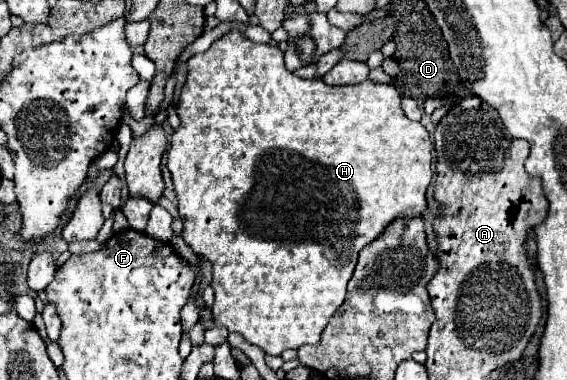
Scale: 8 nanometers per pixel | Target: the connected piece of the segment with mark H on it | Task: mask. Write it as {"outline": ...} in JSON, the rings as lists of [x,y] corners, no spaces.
{"outline":[[[230,31],[216,39],[206,53],[188,59],[188,79],[180,95],[178,117],[180,127],[174,131],[168,149],[168,171],[172,173],[174,189],[178,195],[178,213],[184,223],[184,241],[194,253],[212,263],[214,279],[214,323],[228,331],[240,333],[248,343],[260,347],[268,355],[280,355],[284,349],[298,349],[300,345],[316,345],[330,317],[338,311],[346,297],[346,283],[358,261],[364,245],[376,241],[382,231],[398,217],[424,215],[428,211],[426,189],[432,181],[432,139],[418,121],[410,121],[400,105],[400,93],[394,85],[374,83],[366,79],[358,85],[332,87],[322,79],[300,79],[284,67],[284,53],[276,45],[254,43],[240,31]]]}

